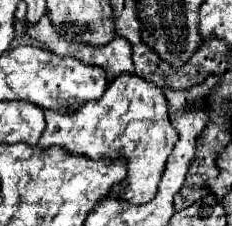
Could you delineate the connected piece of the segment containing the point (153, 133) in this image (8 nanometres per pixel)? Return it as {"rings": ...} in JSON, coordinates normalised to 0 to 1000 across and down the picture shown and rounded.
{"rings":[[[513,332],[504,350],[487,350],[487,367],[461,376],[427,447],[375,456],[323,509],[246,509],[228,491],[194,491],[194,535],[203,535],[203,562],[168,615],[168,650],[185,659],[246,642],[272,668],[297,668],[306,686],[366,686],[384,704],[530,695],[547,730],[547,783],[522,810],[513,863],[530,889],[573,898],[573,907],[616,907],[642,881],[659,881],[659,863],[677,854],[677,819],[694,801],[703,748],[711,748],[711,721],[746,668],[746,642],[763,633],[763,580],[746,571],[728,535],[728,456],[711,420],[694,420],[694,403],[659,385],[659,367],[625,367],[625,350],[591,332]]]}

